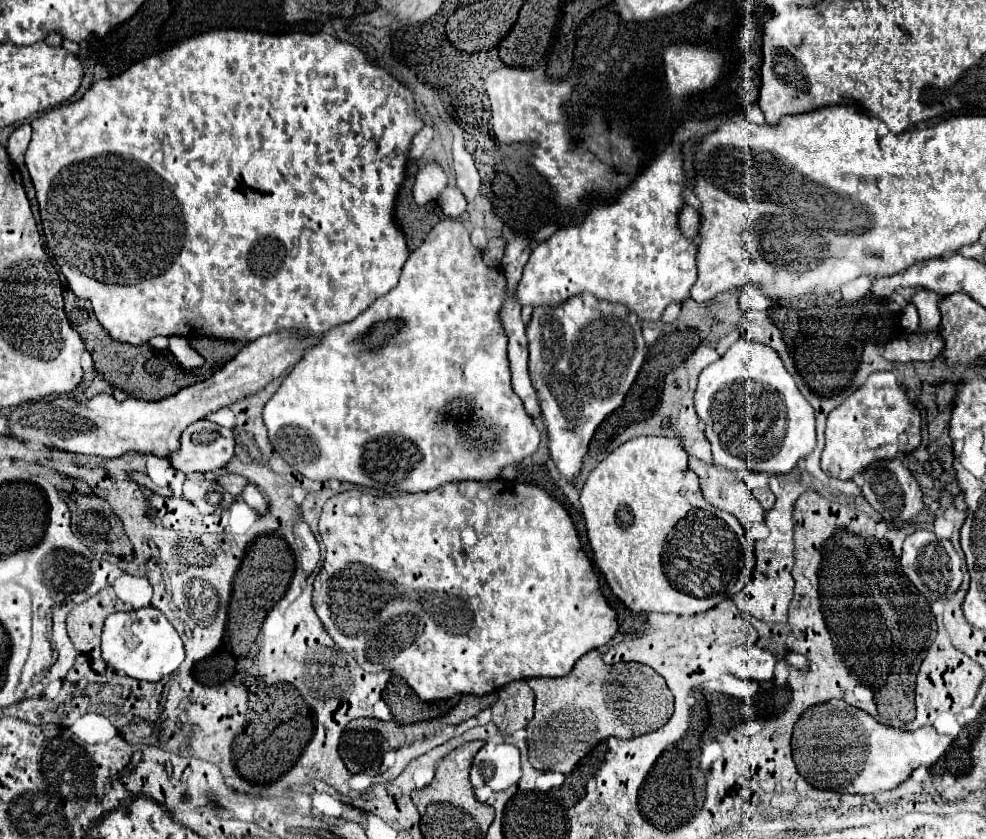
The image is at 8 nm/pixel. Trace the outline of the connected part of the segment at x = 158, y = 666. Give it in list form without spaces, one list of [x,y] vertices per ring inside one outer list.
[[[148,606],[132,612],[116,612],[106,618],[102,630],[102,658],[116,672],[124,672],[142,682],[158,682],[180,666],[184,660],[184,646],[166,616]]]

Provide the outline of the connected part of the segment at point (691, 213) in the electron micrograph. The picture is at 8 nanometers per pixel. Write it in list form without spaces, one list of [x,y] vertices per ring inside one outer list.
[[[684,206],[682,212],[680,212],[680,230],[682,230],[682,234],[690,240],[696,240],[698,238],[698,228],[700,228],[700,214],[694,208]]]

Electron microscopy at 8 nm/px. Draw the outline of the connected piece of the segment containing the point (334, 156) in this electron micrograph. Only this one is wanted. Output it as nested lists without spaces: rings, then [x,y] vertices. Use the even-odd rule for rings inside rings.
[[[216,30],[196,36],[192,40],[186,40],[158,56],[150,56],[146,60],[136,62],[132,68],[128,68],[124,72],[124,76],[114,76],[114,78],[106,78],[100,80],[96,84],[92,84],[92,88],[82,96],[82,100],[76,102],[68,102],[62,106],[56,106],[52,110],[48,110],[46,114],[42,114],[40,118],[32,120],[32,140],[28,144],[26,150],[26,168],[30,172],[32,184],[36,188],[36,198],[40,204],[40,218],[42,218],[42,228],[44,228],[44,238],[48,240],[48,252],[52,254],[52,258],[56,260],[56,264],[60,266],[62,274],[66,276],[66,282],[70,286],[70,290],[84,300],[92,302],[94,314],[98,318],[98,322],[108,330],[108,334],[114,340],[120,342],[128,342],[128,344],[146,344],[150,338],[154,336],[184,336],[184,338],[196,338],[196,336],[216,336],[216,338],[232,338],[232,340],[256,340],[264,334],[272,334],[278,330],[300,330],[302,334],[322,334],[328,328],[346,324],[350,320],[354,320],[360,312],[364,312],[376,298],[388,294],[400,278],[400,272],[404,268],[404,262],[408,258],[408,248],[406,248],[406,240],[404,234],[398,230],[398,226],[394,224],[394,200],[398,194],[398,188],[404,180],[404,170],[406,170],[406,158],[408,158],[408,148],[414,138],[414,134],[422,128],[422,120],[416,114],[416,106],[414,106],[414,98],[412,92],[408,88],[404,88],[390,72],[386,72],[380,66],[372,66],[364,54],[346,42],[336,40],[330,34],[320,32],[316,34],[308,33],[291,33],[278,36],[269,36],[258,32],[242,31],[242,30]],[[346,122],[350,124],[350,130],[346,134],[340,132],[340,124]]]

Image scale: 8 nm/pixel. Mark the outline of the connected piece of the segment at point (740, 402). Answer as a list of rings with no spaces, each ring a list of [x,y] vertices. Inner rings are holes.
[[[740,338],[720,360],[702,370],[698,388],[694,394],[694,410],[698,418],[706,424],[706,438],[712,444],[714,464],[728,470],[756,470],[768,474],[788,474],[796,462],[808,456],[816,446],[814,432],[814,410],[800,394],[794,378],[786,372],[778,354],[764,346]],[[732,386],[742,386],[742,392],[732,392]]]

